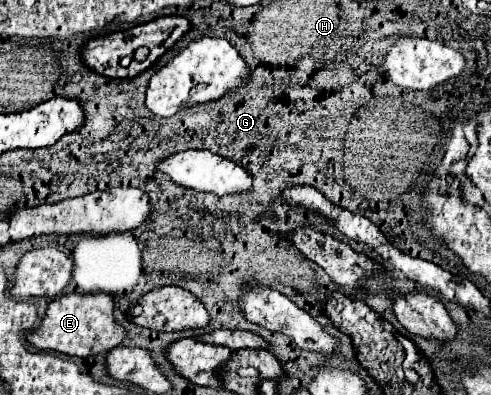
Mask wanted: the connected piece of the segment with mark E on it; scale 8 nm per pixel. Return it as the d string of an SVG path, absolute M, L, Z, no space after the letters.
M64 294L52 300L46 308L42 324L26 336L26 340L38 350L54 350L66 356L88 358L100 352L108 352L114 346L120 346L126 334L120 332L114 316L112 296L102 294Z

